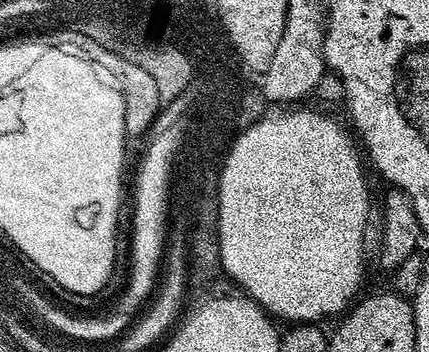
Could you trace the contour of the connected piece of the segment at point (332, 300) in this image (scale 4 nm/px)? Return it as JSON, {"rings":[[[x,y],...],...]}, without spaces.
{"rings":[[[295,109],[286,110],[289,111],[287,113],[270,112],[262,122],[259,122],[257,128],[247,133],[233,149],[229,166],[225,170],[225,181],[222,182],[222,245],[224,245],[225,264],[228,265],[229,272],[239,280],[241,285],[239,289],[244,296],[250,297],[255,304],[274,318],[282,317],[283,320],[289,321],[285,323],[321,323],[325,316],[344,314],[358,296],[357,288],[360,287],[361,276],[365,273],[365,224],[369,221],[369,185],[365,182],[365,169],[361,166],[362,154],[348,128],[345,130],[335,118],[328,117],[325,113],[316,113],[313,109],[291,110]]]}

